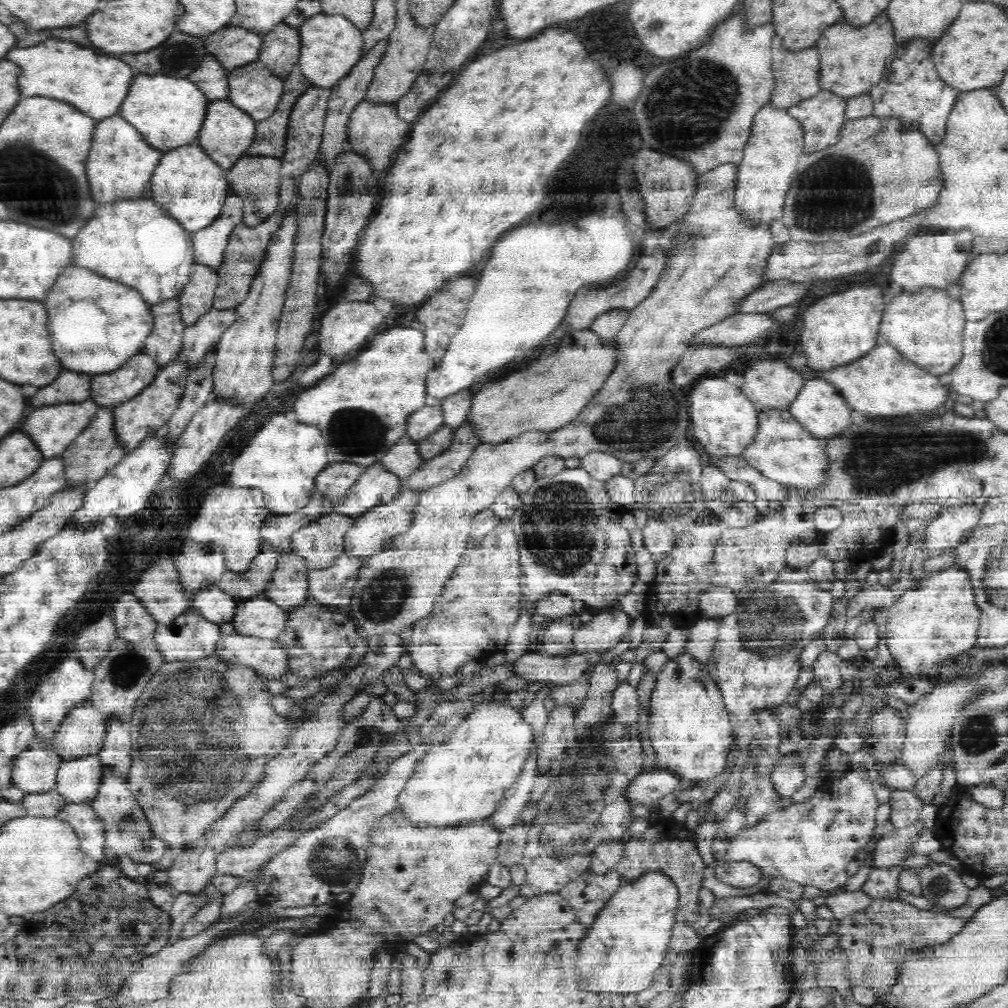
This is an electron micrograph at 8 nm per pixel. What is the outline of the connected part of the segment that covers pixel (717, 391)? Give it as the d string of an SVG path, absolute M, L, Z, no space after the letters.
M720 376L701 379L689 389L692 403L690 420L696 436L697 445L705 453L706 459L726 460L730 456L743 458L746 448L754 443L758 436L759 410L744 394L741 388L728 383Z

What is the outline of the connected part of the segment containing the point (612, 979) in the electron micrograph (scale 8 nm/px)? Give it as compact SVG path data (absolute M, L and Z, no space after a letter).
M648 872L634 881L623 883L595 914L592 924L575 944L575 987L584 992L598 994L600 998L603 995L625 998L628 994L648 988L659 966L662 965L664 952L671 941L671 928L676 922L674 910L677 907L677 898L678 889L662 873Z

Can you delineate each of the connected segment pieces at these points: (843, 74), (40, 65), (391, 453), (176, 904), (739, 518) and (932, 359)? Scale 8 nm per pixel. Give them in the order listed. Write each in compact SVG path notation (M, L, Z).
M885 14L864 27L852 28L843 21L829 26L815 44L819 56L818 87L838 99L869 95L885 79L886 59L895 49L894 29Z
M46 40L32 48L14 50L14 60L22 64L24 96L52 96L70 101L78 109L96 118L106 118L120 111L129 96L130 87L138 76L128 61L114 54L96 54L66 40Z
M408 434L397 440L382 457L382 463L402 480L410 478L425 461L420 455L417 441Z
M208 883L204 890L197 893L176 893L172 906L169 910L174 923L172 924L171 933L168 937L169 942L178 940L177 932L182 928L182 925L200 910L204 908L206 904L212 902L212 896L216 894L216 890L212 883Z
M734 494L722 497L718 500L703 502L703 505L720 516L721 520L726 520L732 528L754 526L767 516L754 502L740 500Z
M935 288L925 290L892 296L884 312L879 344L894 346L898 352L908 354L908 360L914 360L927 372L940 376L950 373L962 360L964 328L968 320L960 298L952 298L947 291L938 292Z

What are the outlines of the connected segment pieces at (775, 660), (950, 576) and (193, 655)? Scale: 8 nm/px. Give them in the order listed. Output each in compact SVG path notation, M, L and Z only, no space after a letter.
M778 578L739 600L734 612L717 618L718 634L711 652L716 664L715 683L735 721L748 718L754 709L785 704L804 668L802 652L828 626L834 600L830 591L818 588L817 582Z
M959 567L924 575L918 586L887 609L884 642L892 655L892 664L904 677L922 677L938 662L958 656L977 644L981 614L974 604L970 578Z
M190 607L172 624L158 625L152 638L166 662L202 659L216 653L222 636L219 625L207 620L200 609Z

